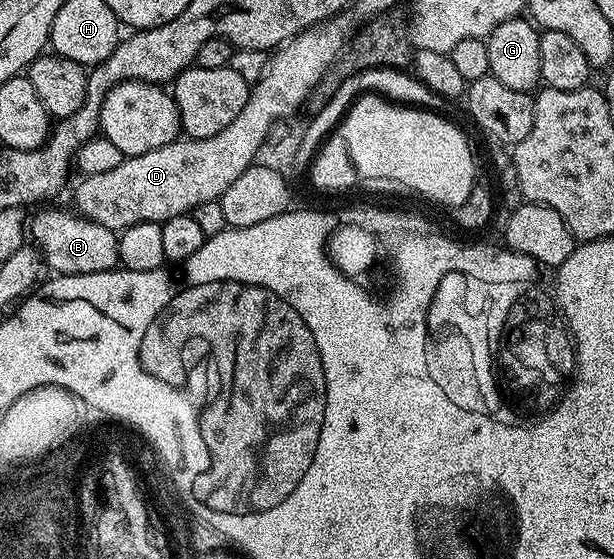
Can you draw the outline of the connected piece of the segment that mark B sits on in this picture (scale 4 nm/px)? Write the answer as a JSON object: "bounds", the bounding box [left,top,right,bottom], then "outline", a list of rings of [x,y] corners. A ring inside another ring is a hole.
{"bounds":[30,207,120,275],"outline":[[[40,207],[35,210],[36,214],[31,214],[30,217],[30,241],[36,249],[39,250],[40,256],[43,258],[43,264],[47,266],[48,269],[52,268],[51,271],[56,275],[90,275],[91,273],[101,273],[102,271],[110,271],[111,269],[117,268],[120,265],[120,256],[118,255],[118,233],[115,229],[108,229],[103,226],[102,223],[89,221],[80,213],[73,211],[71,208],[68,209],[44,209],[48,207]]]}

